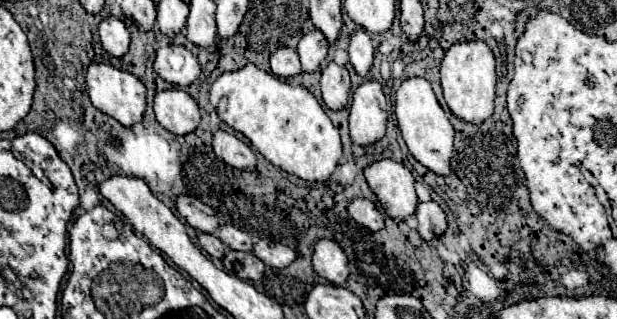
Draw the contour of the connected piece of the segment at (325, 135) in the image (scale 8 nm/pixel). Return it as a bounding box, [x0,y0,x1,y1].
[210,65,342,181]

